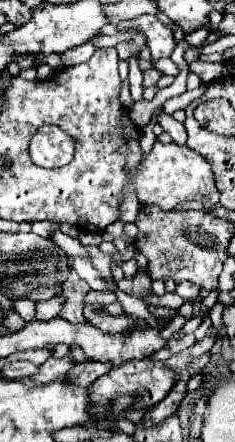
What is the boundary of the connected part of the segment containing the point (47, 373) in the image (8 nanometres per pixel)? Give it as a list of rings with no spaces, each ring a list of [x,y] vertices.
[[[65,355],[63,359],[51,357],[51,359],[47,359],[47,361],[39,367],[39,373],[33,375],[33,379],[35,379],[37,383],[51,383],[51,381],[63,377],[71,367],[73,367],[73,359],[71,359],[69,355]]]

